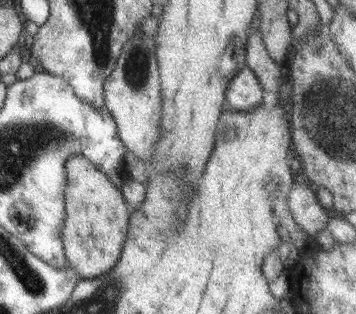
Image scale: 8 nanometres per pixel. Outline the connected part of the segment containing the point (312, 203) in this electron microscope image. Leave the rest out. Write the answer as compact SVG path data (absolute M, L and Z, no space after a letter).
M294 183L288 194L291 216L300 230L308 236L325 231L329 223L329 212L316 197L316 187Z

